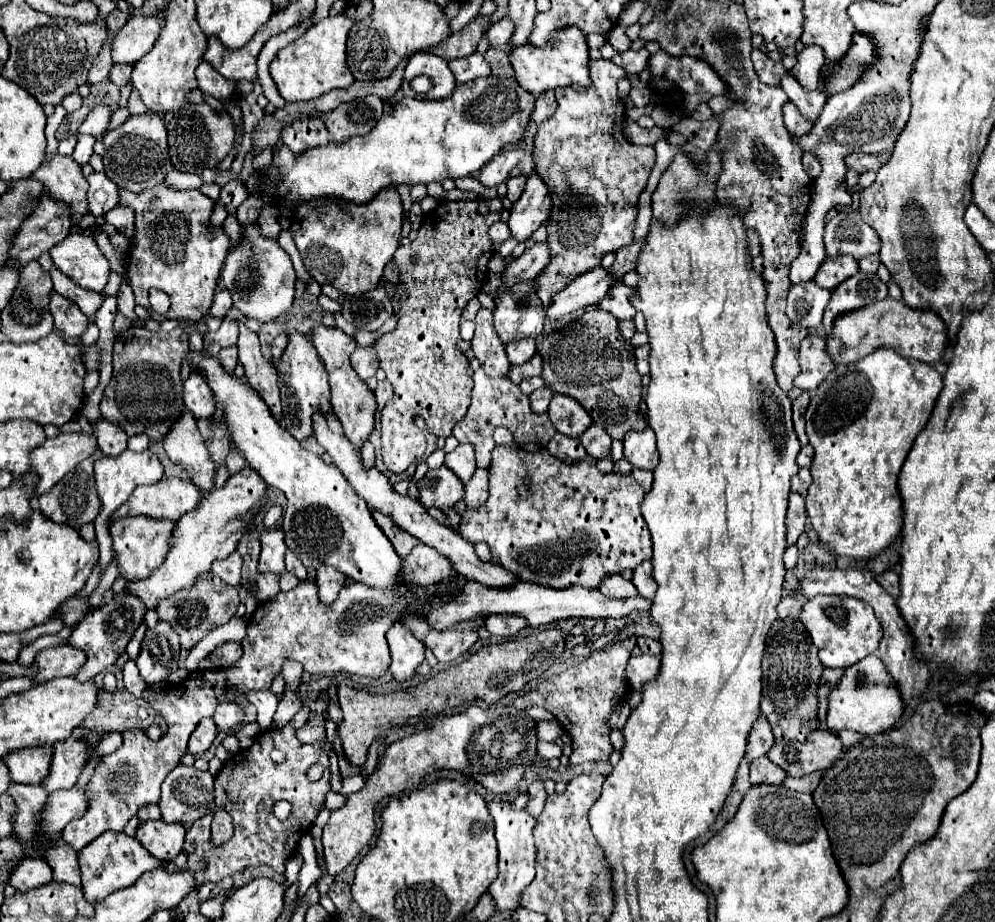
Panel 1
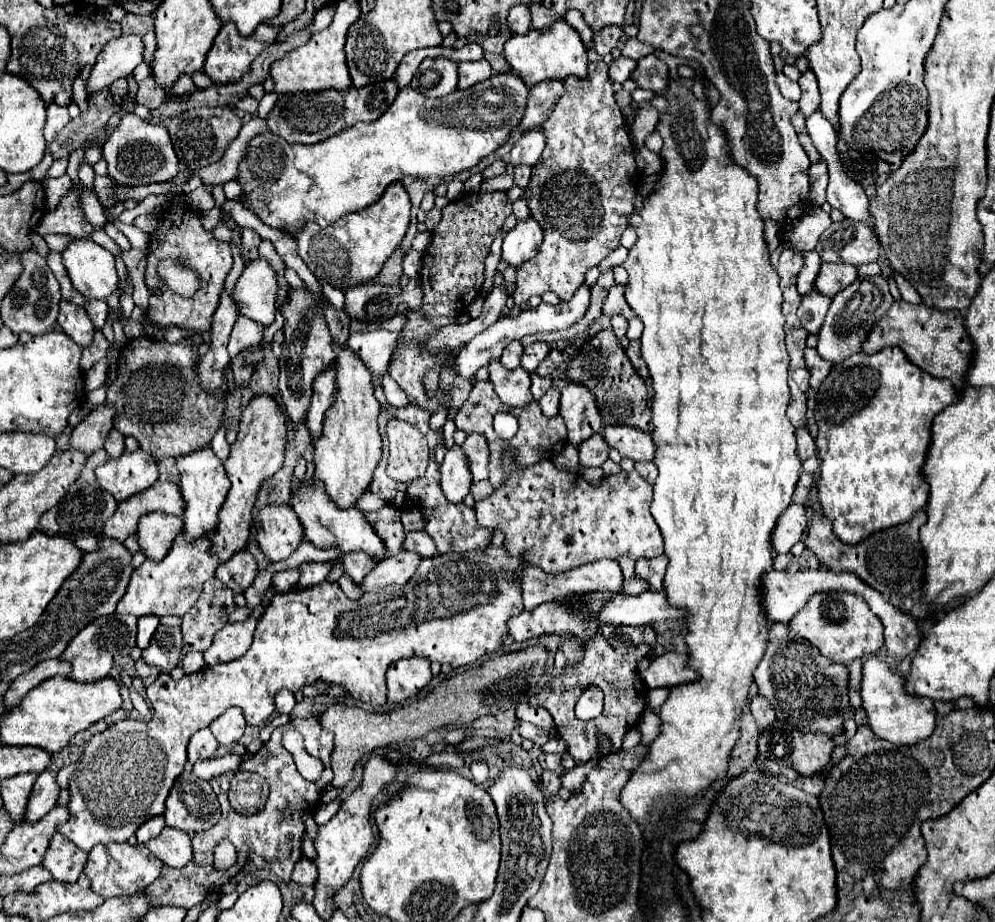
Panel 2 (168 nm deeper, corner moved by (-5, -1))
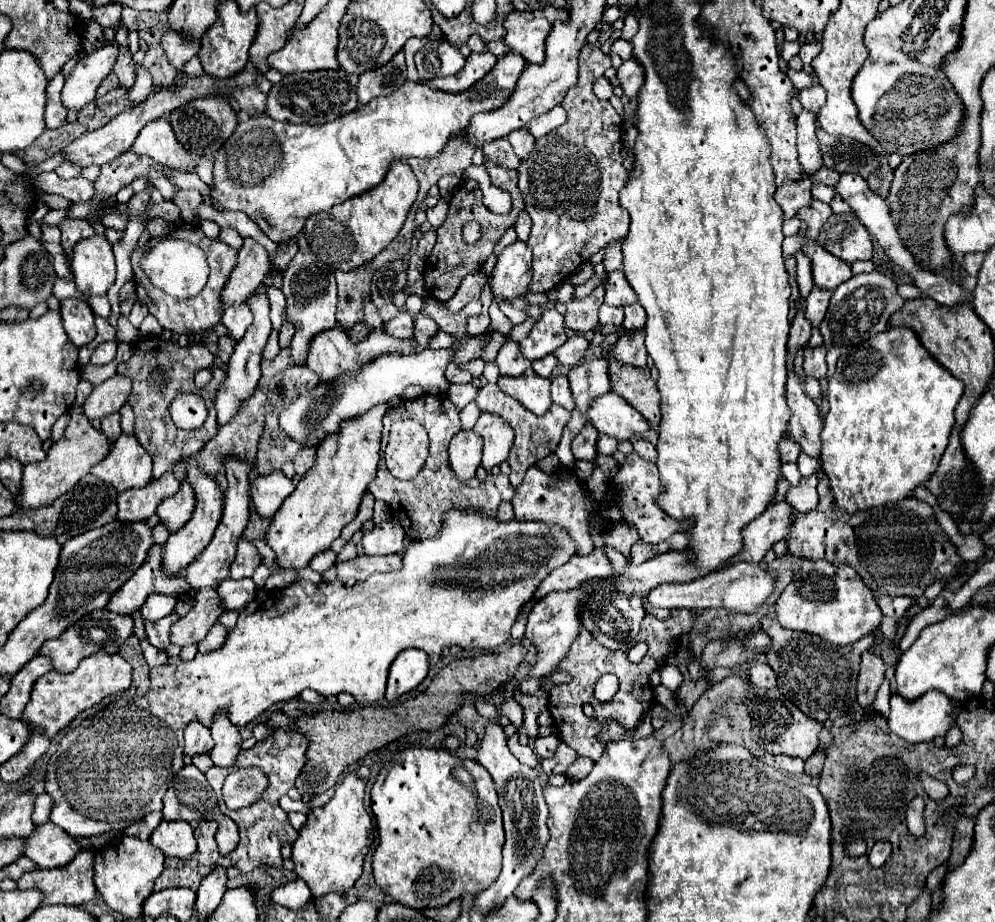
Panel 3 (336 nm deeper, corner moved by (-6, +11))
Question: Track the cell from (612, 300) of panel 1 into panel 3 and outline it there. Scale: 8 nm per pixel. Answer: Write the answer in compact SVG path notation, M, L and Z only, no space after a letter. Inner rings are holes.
M620 270L610 272L608 282L606 282L606 298L604 298L604 302L608 306L628 306L628 304L636 302L634 290L630 288L630 284L626 284L624 272L620 272Z

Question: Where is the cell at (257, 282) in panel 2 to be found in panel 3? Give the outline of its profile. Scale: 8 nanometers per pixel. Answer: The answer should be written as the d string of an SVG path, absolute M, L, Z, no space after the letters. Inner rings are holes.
M256 290L246 298L246 306L252 310L254 314L254 322L248 328L246 336L236 344L234 354L228 362L228 378L224 380L218 396L216 396L216 412L218 412L218 424L226 424L230 422L230 418L238 412L238 408L242 406L244 400L248 400L250 394L254 394L254 388L258 384L260 378L260 362L262 362L262 350L264 344L272 332L272 324L270 324L270 300L266 296L264 290Z

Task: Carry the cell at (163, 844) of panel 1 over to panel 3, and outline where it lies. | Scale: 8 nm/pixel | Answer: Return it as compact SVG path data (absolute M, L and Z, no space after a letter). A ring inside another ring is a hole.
M162 820L160 826L152 832L150 842L164 852L164 856L188 858L196 852L196 840L190 824Z

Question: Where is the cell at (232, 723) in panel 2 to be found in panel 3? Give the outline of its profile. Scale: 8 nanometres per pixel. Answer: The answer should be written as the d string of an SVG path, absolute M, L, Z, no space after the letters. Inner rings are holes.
M220 708L214 714L212 720L212 738L216 742L214 750L210 752L210 758L216 766L234 766L236 756L240 752L242 736L234 724L230 724L230 718L226 714L226 708Z

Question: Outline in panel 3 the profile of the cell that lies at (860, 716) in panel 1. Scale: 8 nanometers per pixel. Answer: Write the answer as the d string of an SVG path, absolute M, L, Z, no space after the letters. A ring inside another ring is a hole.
M930 690L912 702L902 698L900 694L892 694L890 696L888 724L890 724L890 730L894 734L898 734L900 738L904 738L910 744L934 740L936 736L944 736L952 724L952 700L948 696L944 696L942 692L936 692L936 690Z

